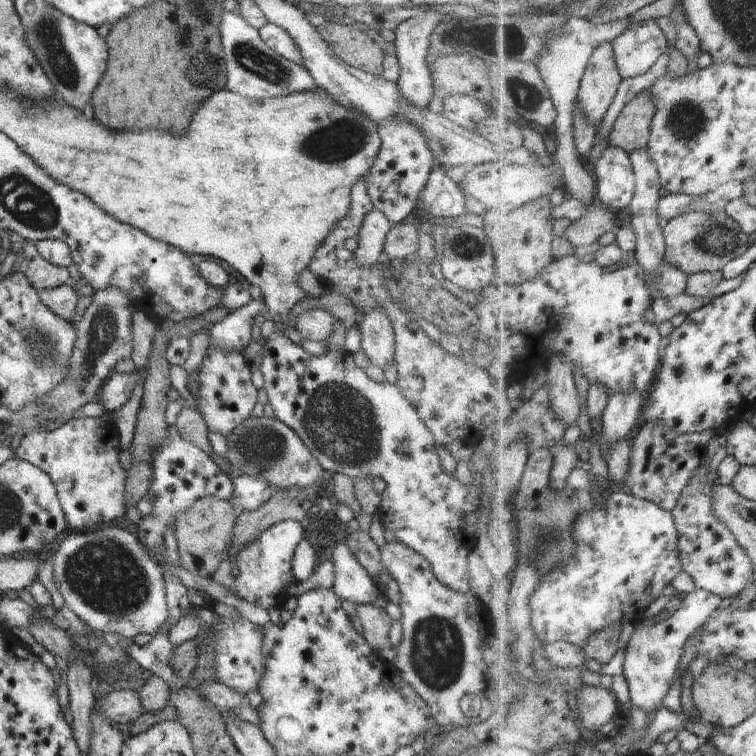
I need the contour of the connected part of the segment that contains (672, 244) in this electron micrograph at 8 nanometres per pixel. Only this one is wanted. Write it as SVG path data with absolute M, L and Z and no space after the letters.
M700 211L673 218L665 226L665 236L667 260L689 275L706 272L706 270L721 273L732 260L746 254L753 244L750 240L751 236L730 215L724 216L724 220L720 222L711 213Z

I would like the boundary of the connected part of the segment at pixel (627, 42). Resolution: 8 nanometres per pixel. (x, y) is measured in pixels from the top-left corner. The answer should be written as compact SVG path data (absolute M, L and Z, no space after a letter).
M656 19L634 23L614 41L616 60L623 78L636 78L668 52L670 40Z

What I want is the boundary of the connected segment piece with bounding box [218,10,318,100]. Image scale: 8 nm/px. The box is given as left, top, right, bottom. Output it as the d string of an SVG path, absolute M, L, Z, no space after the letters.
M223 11L219 15L219 36L227 86L225 89L255 100L270 99L291 93L316 91L318 86L303 66L288 61L271 50L259 38L259 30L249 26L236 12Z

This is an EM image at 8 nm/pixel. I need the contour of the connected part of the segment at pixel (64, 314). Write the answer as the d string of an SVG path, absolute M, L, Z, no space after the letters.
M72 286L36 291L40 301L54 314L70 324L74 324L78 296Z

